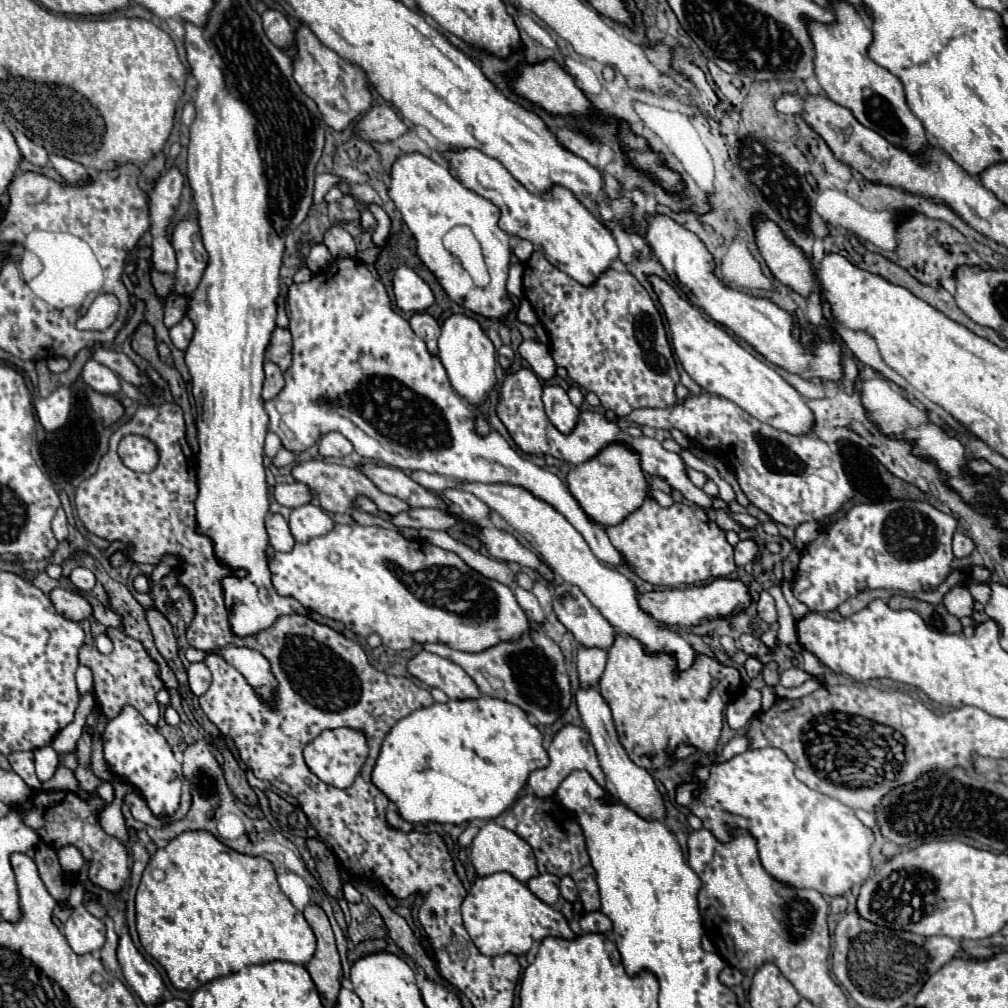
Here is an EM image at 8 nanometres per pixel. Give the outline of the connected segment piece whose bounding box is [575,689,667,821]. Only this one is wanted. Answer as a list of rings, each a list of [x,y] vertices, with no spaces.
[[[579,689],[575,693],[575,699],[577,699],[577,707],[579,707],[579,713],[581,713],[583,725],[587,727],[587,731],[593,739],[593,745],[595,745],[595,751],[597,751],[597,757],[599,757],[599,765],[601,765],[607,781],[611,783],[613,797],[619,803],[627,805],[631,811],[635,811],[643,819],[663,821],[667,817],[667,811],[665,811],[663,797],[661,797],[661,793],[655,785],[655,779],[651,777],[649,771],[637,767],[629,759],[629,755],[623,751],[623,745],[619,743],[619,737],[617,737],[617,731],[615,731],[615,725],[613,725],[613,719],[611,719],[611,709],[607,707],[605,699],[599,695],[597,689],[591,689],[591,691]]]

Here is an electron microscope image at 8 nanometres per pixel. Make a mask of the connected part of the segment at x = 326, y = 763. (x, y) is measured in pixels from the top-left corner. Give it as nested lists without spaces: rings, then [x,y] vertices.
[[[337,727],[337,729],[325,729],[321,735],[317,735],[305,749],[303,749],[303,757],[307,767],[327,785],[339,787],[339,789],[347,789],[353,785],[355,775],[359,773],[359,769],[363,767],[365,759],[369,755],[369,745],[367,745],[367,737],[361,729],[353,729],[353,727]]]

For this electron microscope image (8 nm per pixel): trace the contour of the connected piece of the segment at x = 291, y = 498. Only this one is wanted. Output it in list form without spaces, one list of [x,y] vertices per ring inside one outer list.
[[[279,483],[275,485],[275,499],[277,503],[289,507],[289,509],[295,509],[295,507],[301,507],[305,503],[311,503],[313,501],[313,493],[307,485],[303,483]]]

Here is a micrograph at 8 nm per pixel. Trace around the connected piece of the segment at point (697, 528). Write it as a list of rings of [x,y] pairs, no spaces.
[[[647,499],[623,523],[607,527],[607,535],[613,547],[623,555],[625,567],[651,585],[693,585],[727,577],[735,571],[733,547],[727,543],[725,531],[695,505],[675,503],[663,509],[657,501]]]

